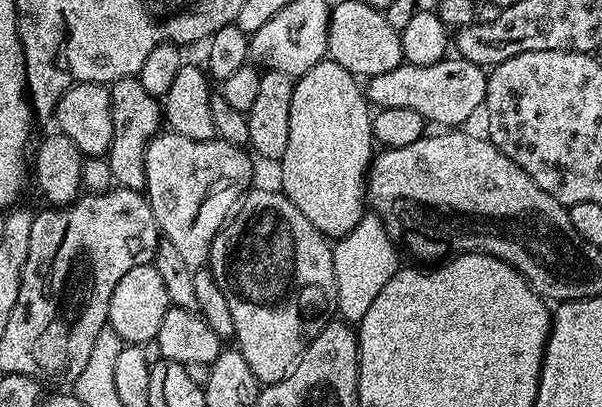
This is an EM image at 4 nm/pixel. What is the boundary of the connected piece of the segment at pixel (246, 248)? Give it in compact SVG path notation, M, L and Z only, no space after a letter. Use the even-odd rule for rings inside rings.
M258 188L245 195L234 215L214 238L208 264L222 294L226 294L226 303L234 317L235 347L242 358L246 358L246 366L250 366L261 385L267 386L286 376L307 348L310 331L304 320L324 322L337 311L336 279L332 244L324 233L312 225L310 218L306 218L294 202L284 197L283 191Z

